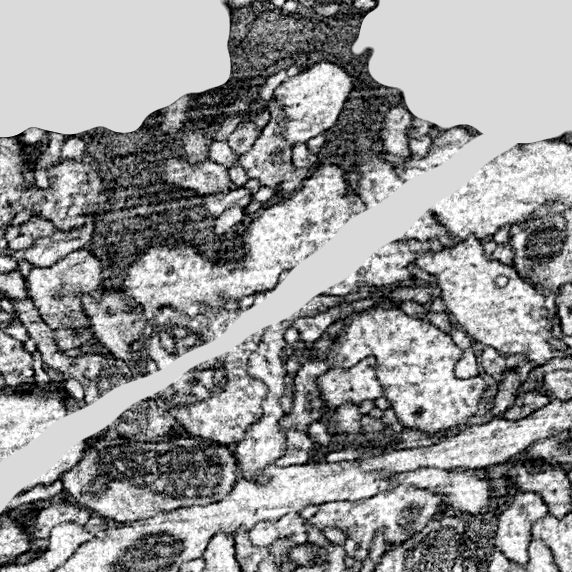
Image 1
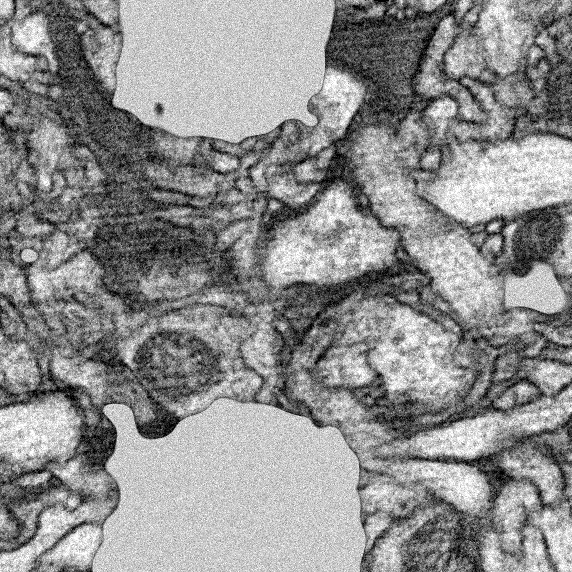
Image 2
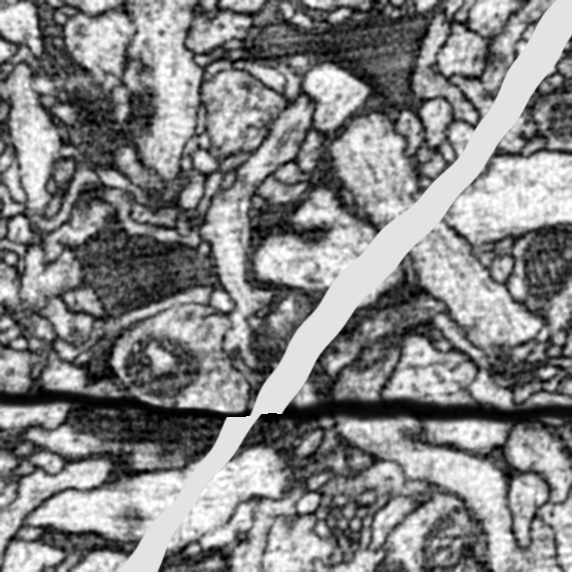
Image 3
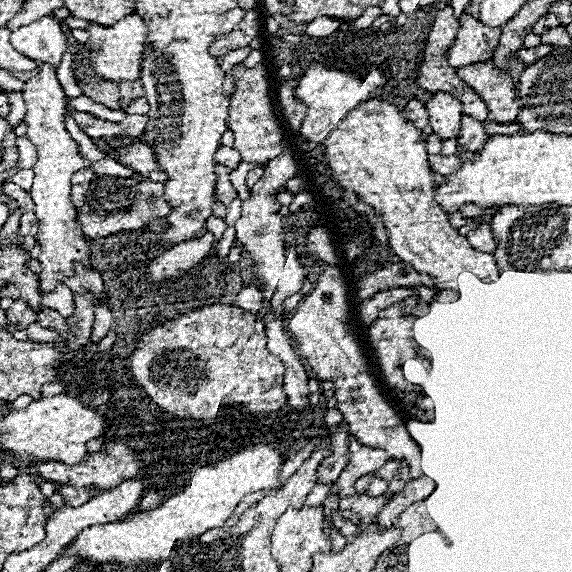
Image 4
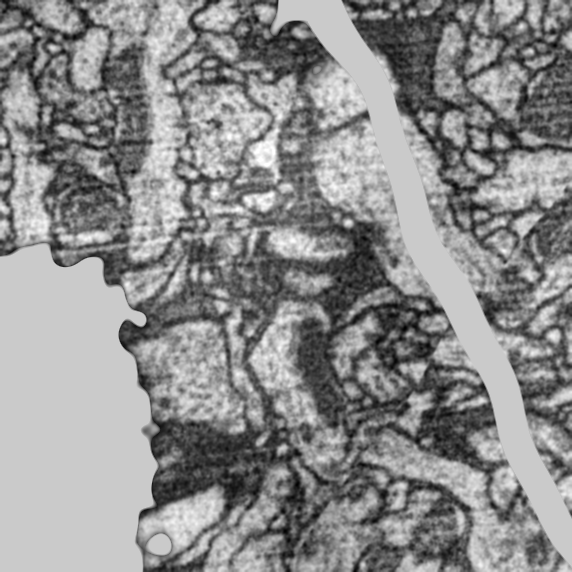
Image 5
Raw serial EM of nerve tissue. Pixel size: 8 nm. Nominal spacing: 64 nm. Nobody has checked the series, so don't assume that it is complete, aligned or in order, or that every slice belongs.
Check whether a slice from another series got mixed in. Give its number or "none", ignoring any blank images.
none

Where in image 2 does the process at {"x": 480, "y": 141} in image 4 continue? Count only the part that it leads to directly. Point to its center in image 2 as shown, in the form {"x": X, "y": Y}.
{"x": 462, "y": 130}

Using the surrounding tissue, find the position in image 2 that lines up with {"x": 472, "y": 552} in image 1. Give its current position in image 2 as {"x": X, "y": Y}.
{"x": 467, "y": 546}

